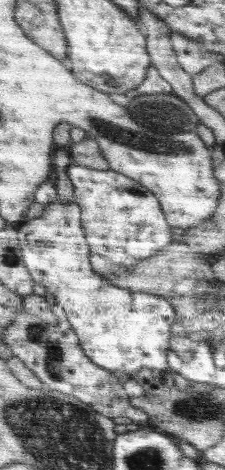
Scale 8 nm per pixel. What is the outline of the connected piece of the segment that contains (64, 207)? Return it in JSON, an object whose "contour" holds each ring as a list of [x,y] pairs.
{"contour":[[[57,193],[54,202],[44,206],[46,209],[41,214],[41,218],[21,223],[17,227],[24,264],[28,272],[32,273],[33,281],[45,287],[46,291],[55,297],[56,304],[64,309],[84,353],[101,368],[116,375],[122,373],[135,375],[143,367],[170,373],[172,370],[167,364],[167,351],[171,337],[170,327],[177,316],[172,302],[157,294],[131,292],[129,289],[113,286],[101,277],[100,273],[93,272],[89,263],[91,247],[84,233],[79,204],[73,199],[60,201]]]}

